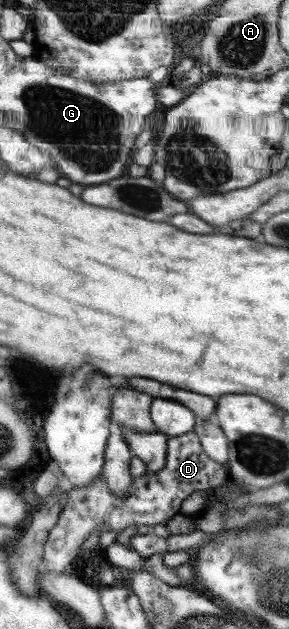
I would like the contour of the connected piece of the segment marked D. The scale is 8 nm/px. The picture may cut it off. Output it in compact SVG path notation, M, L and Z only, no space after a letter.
M193 431L168 438L165 465L155 472L145 472L149 483L161 483L163 491L141 491L141 481L134 477L127 495L122 498L110 492L102 472L88 486L72 487L67 491L67 501L60 511L58 522L51 528L44 543L41 570L61 572L77 557L77 547L83 539L94 533L97 527L104 531L122 532L130 525L147 525L151 529L158 523L165 524L180 511L182 501L195 492L219 487L229 478L227 466L211 459L202 448L199 436Z

